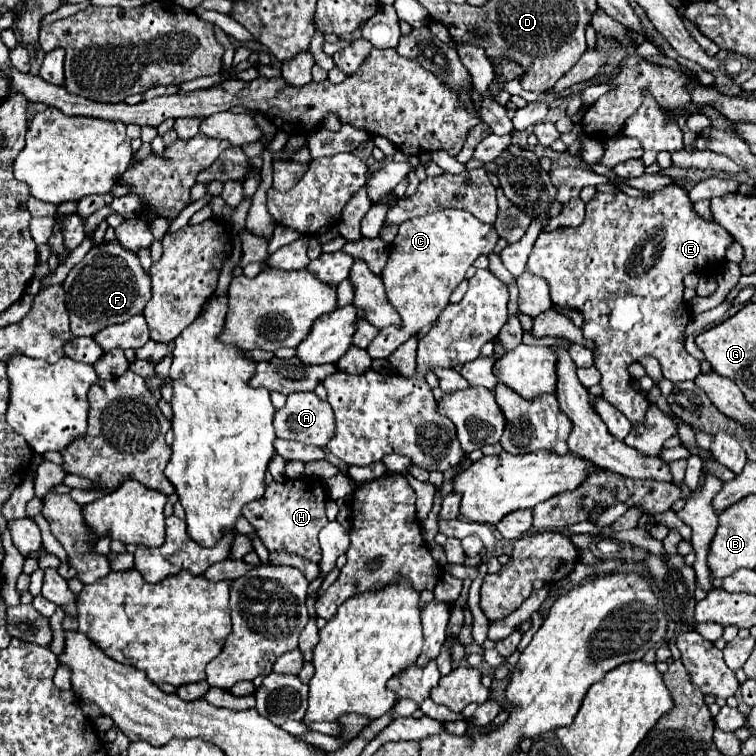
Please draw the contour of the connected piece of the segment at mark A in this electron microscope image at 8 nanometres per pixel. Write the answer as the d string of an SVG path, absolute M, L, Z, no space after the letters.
M295 391L287 403L275 411L275 431L281 439L293 439L323 447L335 431L333 409L313 391Z

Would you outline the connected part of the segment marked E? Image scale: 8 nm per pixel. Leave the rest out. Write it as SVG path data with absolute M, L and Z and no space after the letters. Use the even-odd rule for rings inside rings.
M671 183L671 185L667 185L665 189L661 189L661 191L655 191L651 197L647 197L647 199L633 199L633 197L629 197L629 195L625 195L625 193L617 193L617 195L611 195L611 193L597 193L589 203L587 203L587 217L585 217L585 221L583 221L583 225L579 225L579 227L559 227L559 229L555 229L555 231L541 231L539 233L539 237L537 237L537 241L535 241L535 245L533 245L533 251L531 251L531 255L529 255L529 261L527 261L527 271L531 271L533 275L539 275L539 277L543 277L543 279L547 279L547 283L551 285L551 299L553 299L553 303L555 305L559 305L559 307L571 307L573 311L579 311L581 315L583 315L583 327L581 327L581 331L583 331L583 337L585 339L589 339L589 341L593 341L593 355L595 355L595 367L599 369L599 373L601 373L601 389L603 389L603 399L605 401L609 401L613 407L617 407L629 421L631 421L631 425L637 425L637 423L643 423L643 419L645 419L645 413L647 413L647 409L649 409L649 401L647 401L647 397L641 393L641 391L637 391L637 389L633 389L631 387L631 375L629 375L629 365L631 363L635 363L635 361L639 361L639 359L643 359L643 357L653 356L655 359L659 359L659 363L661 365L662 373L665 378L673 382L674 384L681 381L687 380L695 380L695 377L701 373L701 369L699 369L699 361L695 359L695 357L691 357L687 351L685 351L685 347L683 347L683 331L685 331L685 327L687 327L687 323L689 323L689 319L691 319L691 313L689 313L689 305L685 303L685 299L683 299L683 277L687 275L687 273L703 273L703 269L707 269L707 271L711 271L713 269L713 265L715 265L715 269L721 269L723 265L725 265L725 261L727 261L727 257L725 257L725 253L727 253L727 247L731 247L733 245L733 237L731 237L731 233L727 233L717 221L705 221L703 217L699 217L695 211L693 211L693 203L689 201L689 197L687 197L687 191L685 189L681 189L679 185L675 185L675 183Z

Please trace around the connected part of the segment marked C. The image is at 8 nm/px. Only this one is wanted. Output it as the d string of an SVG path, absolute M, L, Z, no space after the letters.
M443 209L403 223L391 245L389 259L383 269L387 301L399 313L401 329L381 329L377 337L369 343L367 353L373 359L385 359L409 337L433 325L439 313L447 307L455 287L465 279L465 273L473 265L473 261L479 255L489 255L497 241L499 235L493 225L479 221L463 209Z

